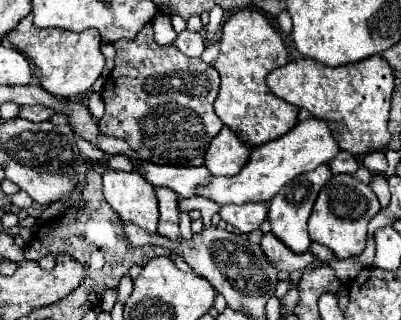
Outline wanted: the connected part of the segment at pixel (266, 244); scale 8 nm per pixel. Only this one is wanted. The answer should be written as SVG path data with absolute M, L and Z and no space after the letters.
M271 232L265 234L261 238L261 248L267 256L267 260L271 260L271 264L275 264L275 268L279 272L293 272L293 270L301 270L307 264L311 264L315 260L315 256L311 252L305 252L301 256L293 254L289 248L283 246L283 242L279 238L275 238Z

